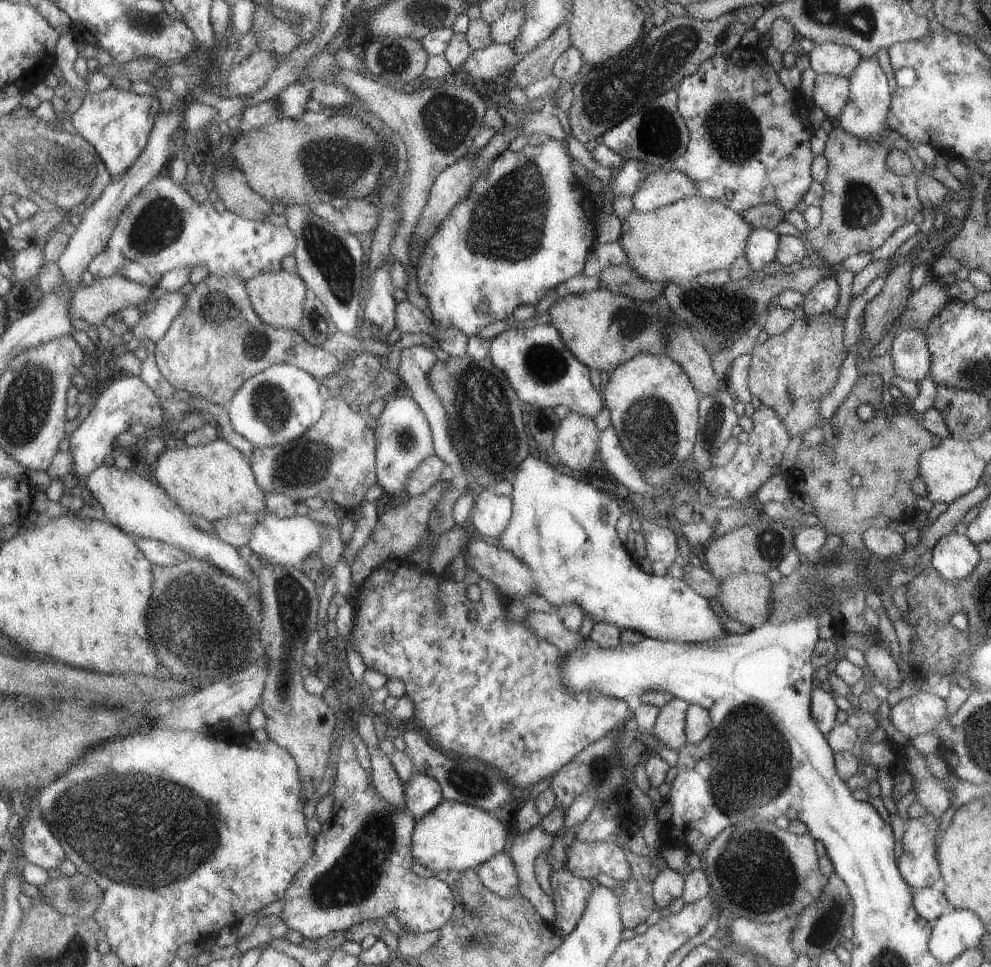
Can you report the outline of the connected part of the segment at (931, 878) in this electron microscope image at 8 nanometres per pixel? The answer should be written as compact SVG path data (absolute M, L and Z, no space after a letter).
M926 813L905 824L897 869L913 891L931 887L940 877L935 846L940 822L940 817Z

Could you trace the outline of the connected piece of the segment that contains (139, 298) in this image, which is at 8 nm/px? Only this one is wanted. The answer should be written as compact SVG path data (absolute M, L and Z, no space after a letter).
M121 274L99 278L89 286L84 286L81 281L80 284L77 284L77 288L73 288L71 300L67 300L67 310L71 312L72 320L81 320L89 325L100 326L111 314L116 314L119 310L129 308L129 306L140 306L141 308L147 298L152 298L151 292L153 293L154 290L149 286L129 282Z

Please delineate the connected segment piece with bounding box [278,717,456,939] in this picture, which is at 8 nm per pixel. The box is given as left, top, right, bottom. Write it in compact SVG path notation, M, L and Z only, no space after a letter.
M347 717L342 725L342 739L340 746L337 748L338 757L335 765L337 769L336 779L329 792L334 797L332 813L322 824L321 830L316 836L316 849L312 859L309 860L308 865L303 866L303 868L297 872L296 879L285 892L285 904L283 904L283 909L278 915L283 918L283 922L287 924L291 930L297 930L298 932L301 932L303 936L307 936L307 938L311 939L328 937L330 933L346 931L349 930L351 926L361 924L361 922L365 922L366 920L377 920L377 918L383 919L387 915L394 916L400 924L400 929L409 930L411 934L418 935L419 933L433 932L433 930L441 931L450 921L452 921L453 914L456 910L456 898L452 892L452 887L442 879L428 876L423 877L416 874L416 871L413 870L414 857L412 856L412 838L413 832L415 832L416 829L416 819L408 809L395 810L393 806L389 806L389 802L385 802L385 798L382 798L377 793L372 782L372 775L369 774L359 762L357 762L357 758L354 756L352 738L350 719Z

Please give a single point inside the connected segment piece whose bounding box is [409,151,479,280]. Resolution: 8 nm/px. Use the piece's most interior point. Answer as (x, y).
(449, 188)

